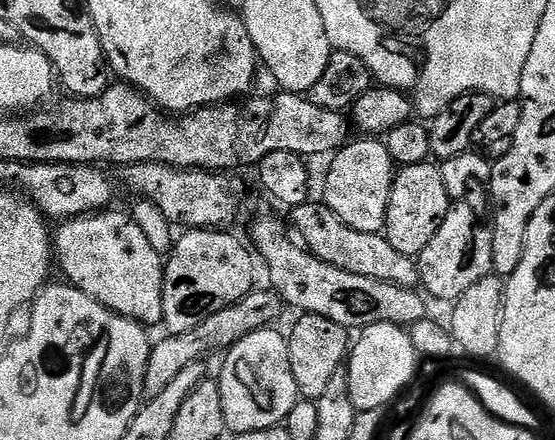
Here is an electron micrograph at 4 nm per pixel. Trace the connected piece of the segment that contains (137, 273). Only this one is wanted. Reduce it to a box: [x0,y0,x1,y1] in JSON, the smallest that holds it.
[54,208,165,327]

